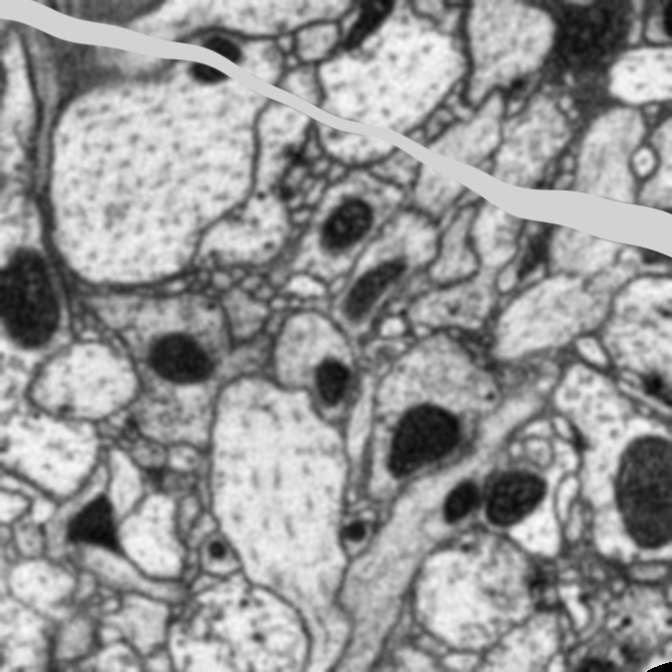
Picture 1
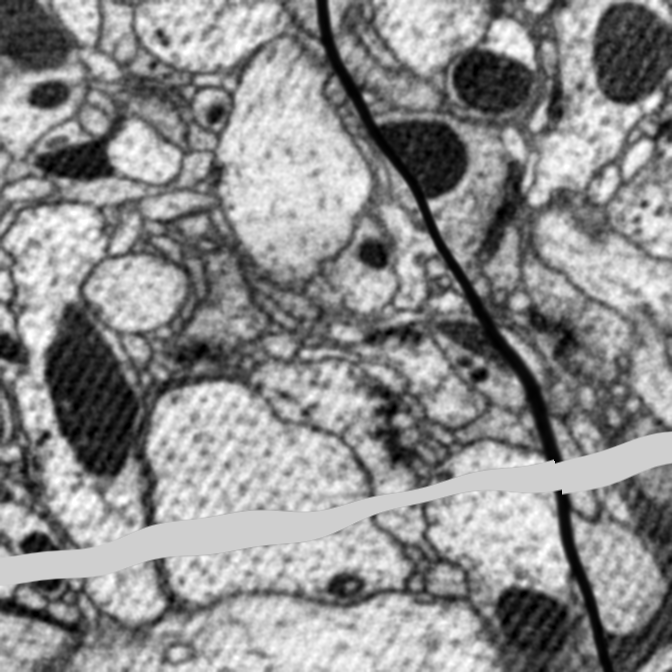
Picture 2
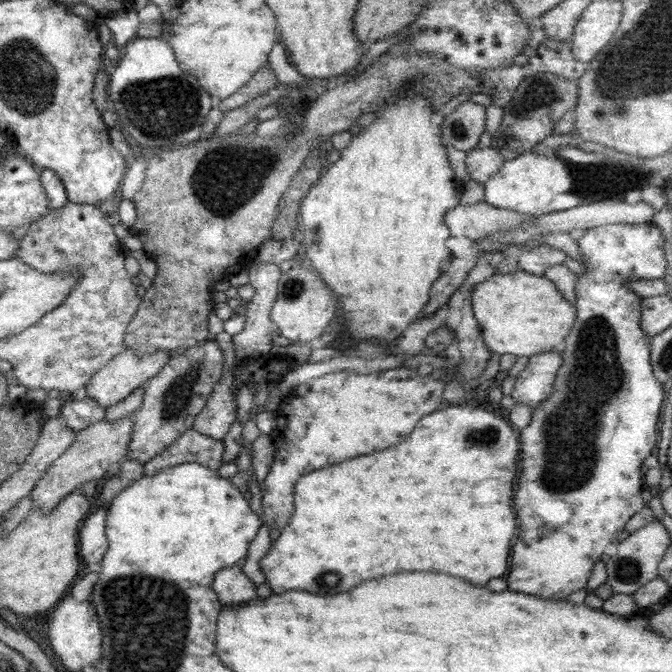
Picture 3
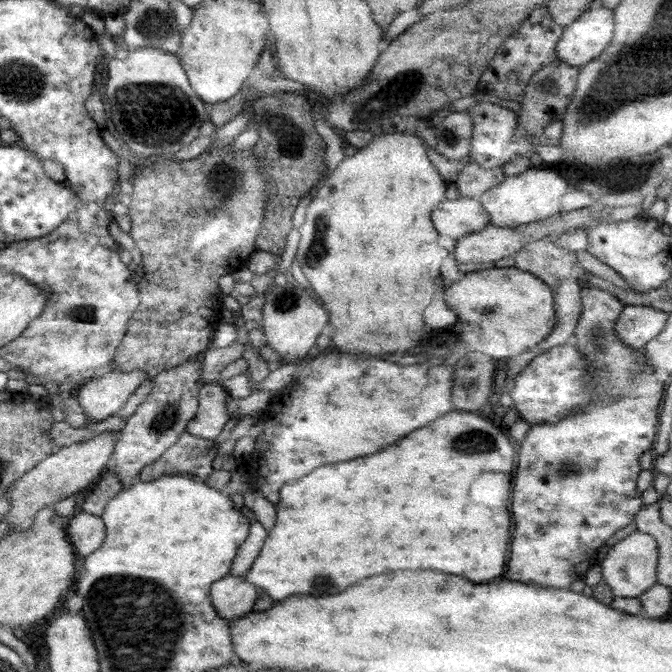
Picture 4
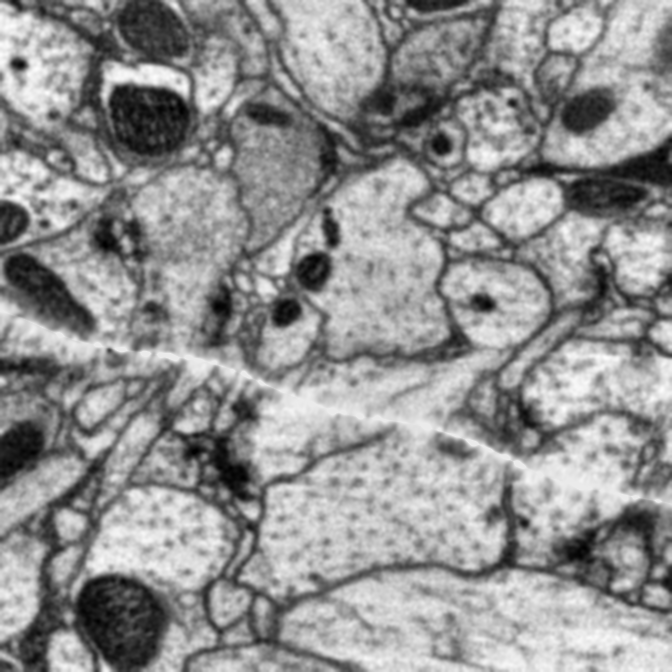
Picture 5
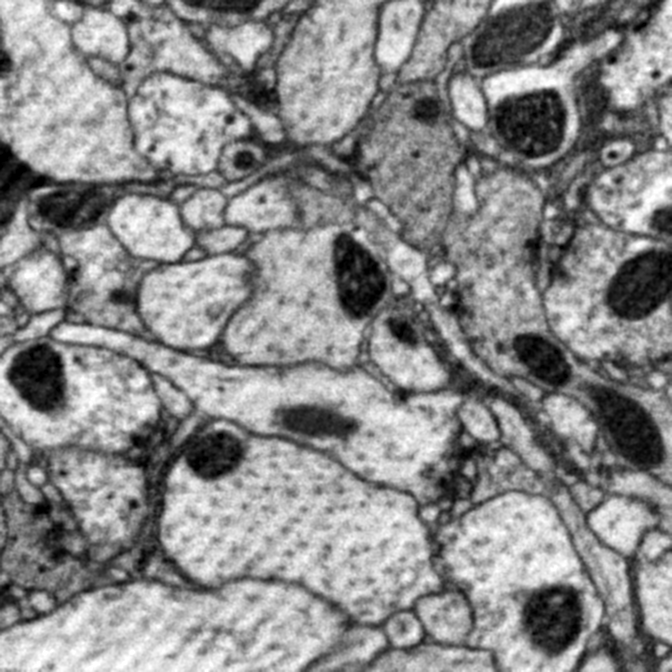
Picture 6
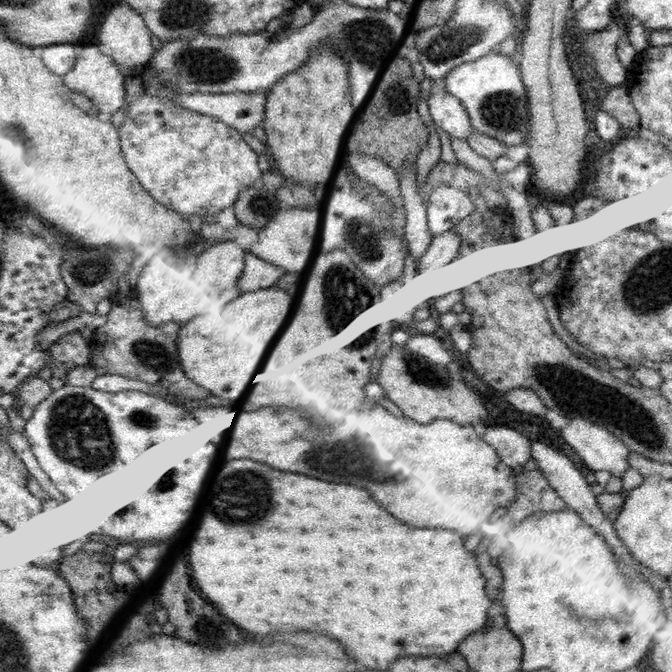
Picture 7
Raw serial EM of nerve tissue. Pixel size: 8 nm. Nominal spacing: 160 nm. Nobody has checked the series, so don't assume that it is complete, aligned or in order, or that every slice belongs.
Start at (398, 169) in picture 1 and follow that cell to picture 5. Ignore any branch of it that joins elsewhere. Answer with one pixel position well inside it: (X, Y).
(170, 460)

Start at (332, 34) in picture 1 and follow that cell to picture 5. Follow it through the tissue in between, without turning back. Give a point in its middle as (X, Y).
(226, 602)

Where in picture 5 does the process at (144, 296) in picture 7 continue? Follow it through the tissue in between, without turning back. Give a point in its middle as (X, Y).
(521, 208)

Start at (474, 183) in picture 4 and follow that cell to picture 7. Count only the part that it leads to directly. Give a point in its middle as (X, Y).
(220, 267)

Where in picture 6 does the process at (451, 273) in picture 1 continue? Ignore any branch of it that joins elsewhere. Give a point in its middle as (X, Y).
(570, 420)

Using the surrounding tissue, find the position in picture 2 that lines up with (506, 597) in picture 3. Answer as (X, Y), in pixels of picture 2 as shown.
(171, 611)

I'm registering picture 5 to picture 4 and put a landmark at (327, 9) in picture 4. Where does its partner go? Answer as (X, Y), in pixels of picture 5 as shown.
(326, 7)

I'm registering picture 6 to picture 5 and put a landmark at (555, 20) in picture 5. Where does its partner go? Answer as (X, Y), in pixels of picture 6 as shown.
(116, 26)

